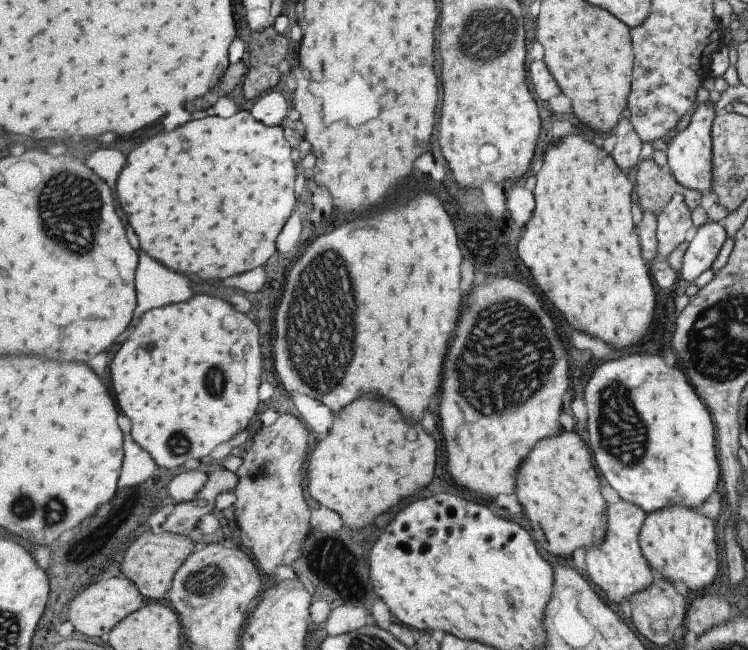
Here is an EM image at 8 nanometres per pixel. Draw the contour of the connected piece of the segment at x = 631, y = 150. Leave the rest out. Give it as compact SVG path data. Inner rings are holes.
M631 118L623 119L616 129L617 145L613 150L613 158L619 162L621 170L630 170L639 165L639 153L641 150L641 140L639 132L635 131Z

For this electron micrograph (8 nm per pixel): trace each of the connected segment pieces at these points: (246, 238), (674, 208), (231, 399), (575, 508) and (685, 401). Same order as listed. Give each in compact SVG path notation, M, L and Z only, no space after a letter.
M249 110L233 118L193 120L169 134L159 134L135 148L117 184L117 196L141 238L141 248L167 268L203 280L227 280L265 266L277 252L277 238L295 210L297 170L293 150L281 126L259 122Z
M677 192L667 205L656 216L657 219L657 252L667 257L677 246L689 239L693 230L690 211L685 199Z
M199 294L189 302L147 312L111 366L117 402L133 422L133 440L139 442L159 466L170 470L183 466L191 458L209 459L217 446L225 446L227 440L243 432L255 418L255 412L259 412L261 354L259 326L221 298Z
M561 434L543 442L543 446L539 442L517 484L516 496L525 508L532 534L551 555L570 558L577 548L587 550L605 540L609 505L601 494L601 480L591 450L579 434Z
M633 354L605 362L587 384L587 430L591 448L595 450L595 462L607 478L605 483L618 493L620 499L637 504L645 515L673 504L696 509L705 500L715 497L720 470L714 425L708 409L699 402L693 390L679 368L667 368L659 356L651 354Z

